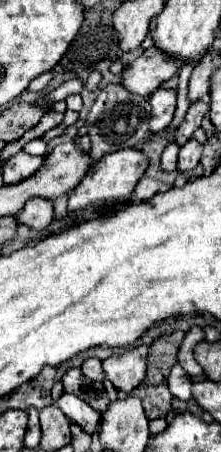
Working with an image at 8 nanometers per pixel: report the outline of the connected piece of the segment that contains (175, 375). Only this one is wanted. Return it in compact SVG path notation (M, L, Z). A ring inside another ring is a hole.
M175 364L171 368L167 384L169 384L169 390L171 390L171 394L175 398L179 398L179 400L191 400L191 380L189 380L189 374L179 364Z

